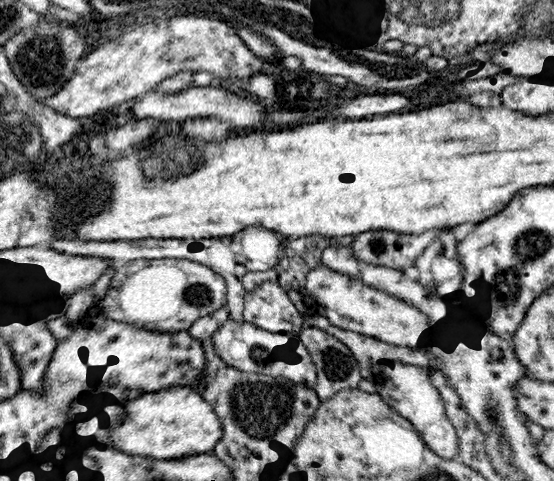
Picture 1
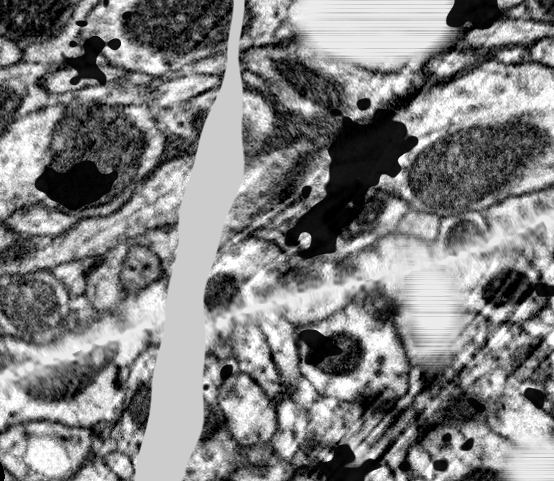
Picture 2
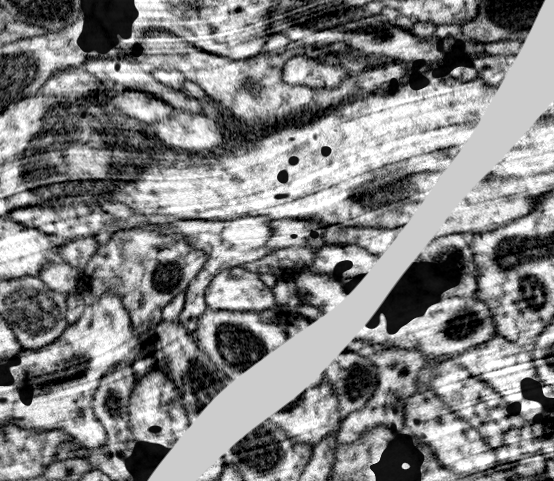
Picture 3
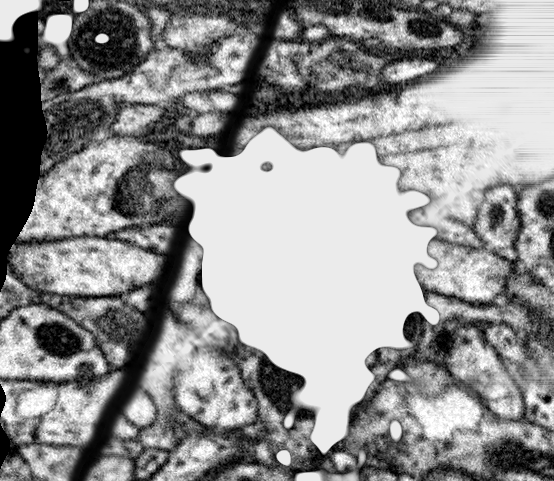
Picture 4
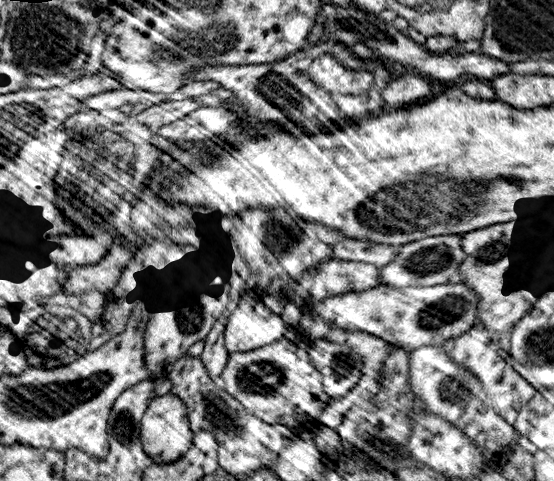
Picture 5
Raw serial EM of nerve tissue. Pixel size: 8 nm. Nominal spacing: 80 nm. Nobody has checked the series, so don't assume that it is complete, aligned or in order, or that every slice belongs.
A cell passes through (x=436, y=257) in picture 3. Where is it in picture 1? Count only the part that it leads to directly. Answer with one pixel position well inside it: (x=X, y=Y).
(x=440, y=271)

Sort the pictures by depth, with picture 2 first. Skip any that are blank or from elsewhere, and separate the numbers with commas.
2, 5, 3, 4, 1

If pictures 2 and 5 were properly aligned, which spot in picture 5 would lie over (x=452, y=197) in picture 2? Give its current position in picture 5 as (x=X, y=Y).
(x=413, y=226)

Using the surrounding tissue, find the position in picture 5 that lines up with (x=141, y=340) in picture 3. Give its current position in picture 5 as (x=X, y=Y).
(x=160, y=370)

